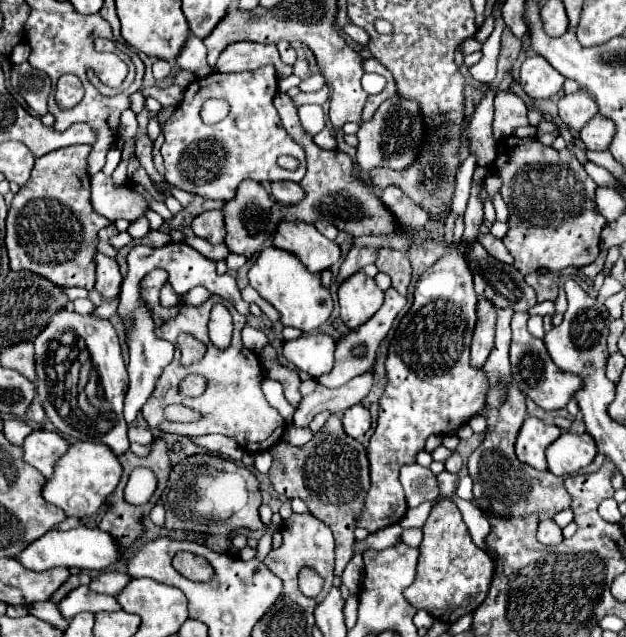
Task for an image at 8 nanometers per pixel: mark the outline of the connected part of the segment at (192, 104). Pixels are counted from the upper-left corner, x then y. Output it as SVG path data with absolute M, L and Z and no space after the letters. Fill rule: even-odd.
M263 66L259 70L221 74L213 72L209 78L193 82L181 104L175 108L171 120L163 128L165 144L161 146L161 156L165 164L165 180L193 194L231 200L237 192L241 180L251 178L257 182L269 180L291 180L301 182L305 176L305 150L299 146L287 130L281 126L279 114L273 106L273 96L277 94L277 76L273 66ZM221 98L229 104L229 114L225 120L207 126L201 122L199 110L205 100ZM279 156L293 156L299 160L297 170L285 170L277 164Z

